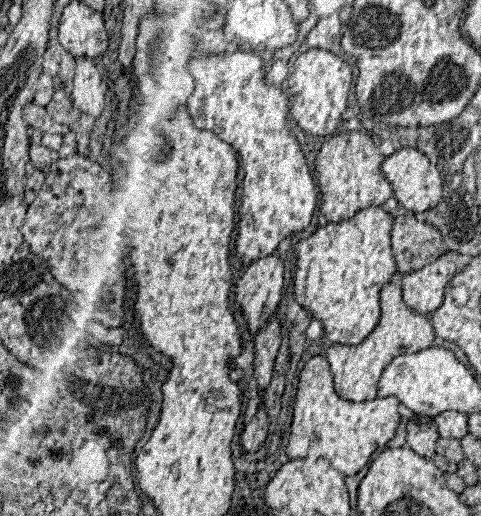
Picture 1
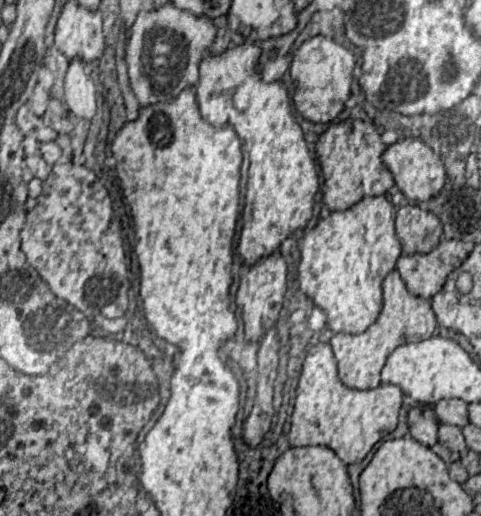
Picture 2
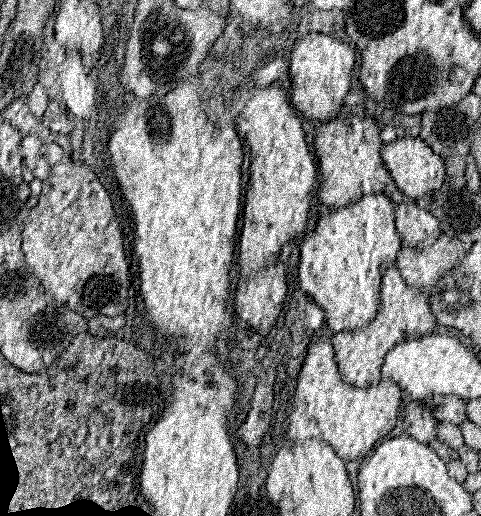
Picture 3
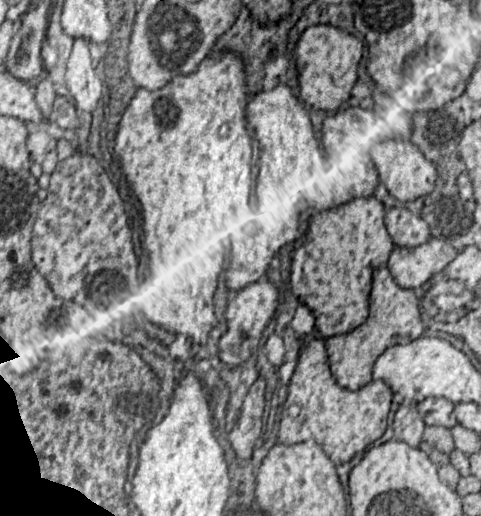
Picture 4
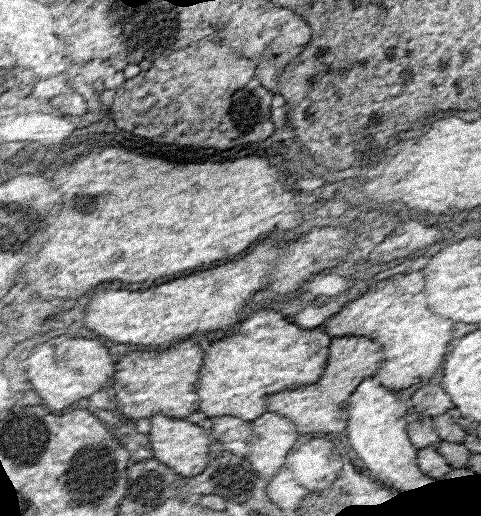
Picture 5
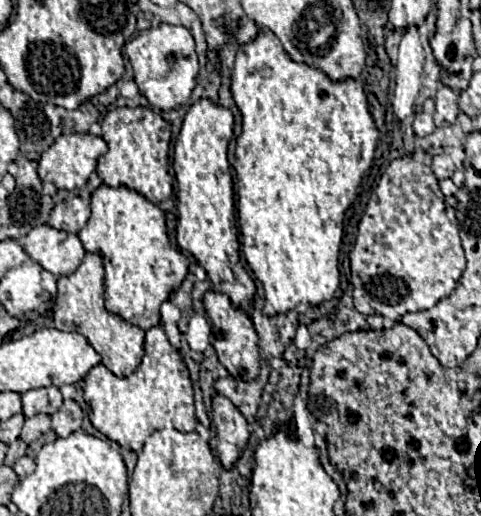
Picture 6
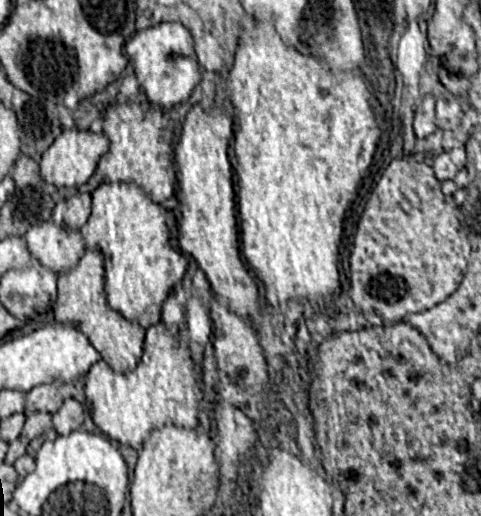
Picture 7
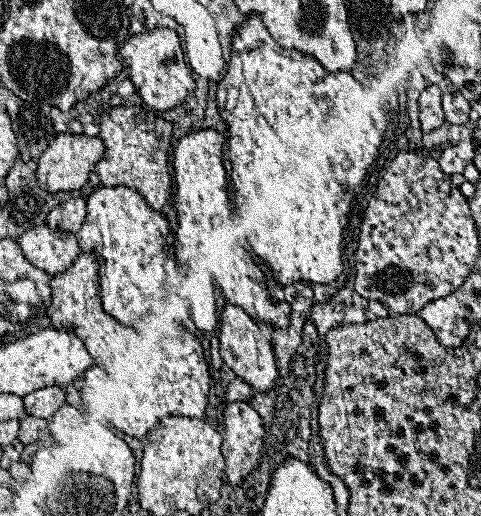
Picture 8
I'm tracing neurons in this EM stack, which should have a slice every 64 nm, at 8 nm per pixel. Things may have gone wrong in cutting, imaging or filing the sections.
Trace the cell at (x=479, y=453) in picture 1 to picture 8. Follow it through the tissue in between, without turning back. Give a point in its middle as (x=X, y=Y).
(x=5, y=433)

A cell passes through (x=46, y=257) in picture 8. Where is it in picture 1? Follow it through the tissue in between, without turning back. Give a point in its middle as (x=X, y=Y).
(x=422, y=290)

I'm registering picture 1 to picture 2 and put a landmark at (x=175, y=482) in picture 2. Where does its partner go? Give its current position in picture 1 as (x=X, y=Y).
(x=171, y=491)

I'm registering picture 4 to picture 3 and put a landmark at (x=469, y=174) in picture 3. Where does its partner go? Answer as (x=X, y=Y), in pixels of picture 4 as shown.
(x=461, y=180)

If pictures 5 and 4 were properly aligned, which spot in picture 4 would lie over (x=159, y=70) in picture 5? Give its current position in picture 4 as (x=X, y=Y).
(x=47, y=207)

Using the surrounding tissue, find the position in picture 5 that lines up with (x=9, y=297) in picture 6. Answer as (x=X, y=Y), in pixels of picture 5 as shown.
(x=322, y=478)

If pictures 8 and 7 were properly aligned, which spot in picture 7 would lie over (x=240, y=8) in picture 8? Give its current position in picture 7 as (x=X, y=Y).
(x=246, y=1)

